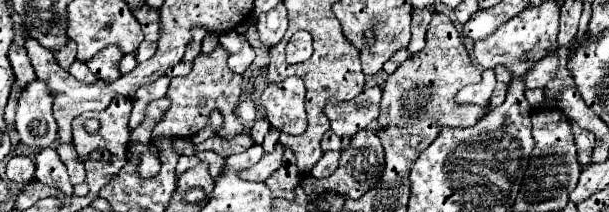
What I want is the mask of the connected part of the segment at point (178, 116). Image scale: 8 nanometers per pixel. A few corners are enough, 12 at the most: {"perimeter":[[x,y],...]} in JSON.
{"perimeter":[[218,43],[172,77],[170,109],[152,137],[190,137],[212,109],[220,137],[242,133],[234,113],[242,77]]}

